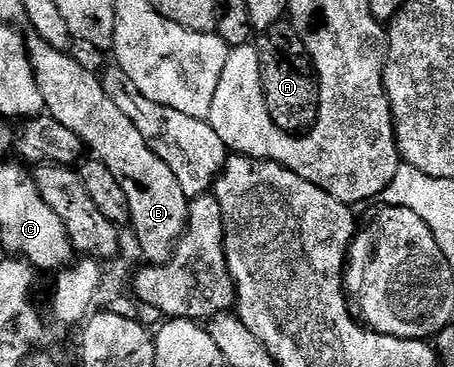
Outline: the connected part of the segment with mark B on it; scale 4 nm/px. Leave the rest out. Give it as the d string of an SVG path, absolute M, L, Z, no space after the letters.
M37 34L26 36L26 49L30 51L32 70L40 86L45 111L56 118L56 122L68 126L89 151L90 148L94 151L91 152L93 159L104 162L114 177L122 181L130 210L129 223L134 224L138 248L149 263L162 264L186 230L191 197L180 190L176 174L172 174L165 162L156 158L148 142L144 142L144 134L132 126L132 118L123 114L116 102L104 94L104 86L97 75L93 76L80 61L73 60L69 51L52 47Z

